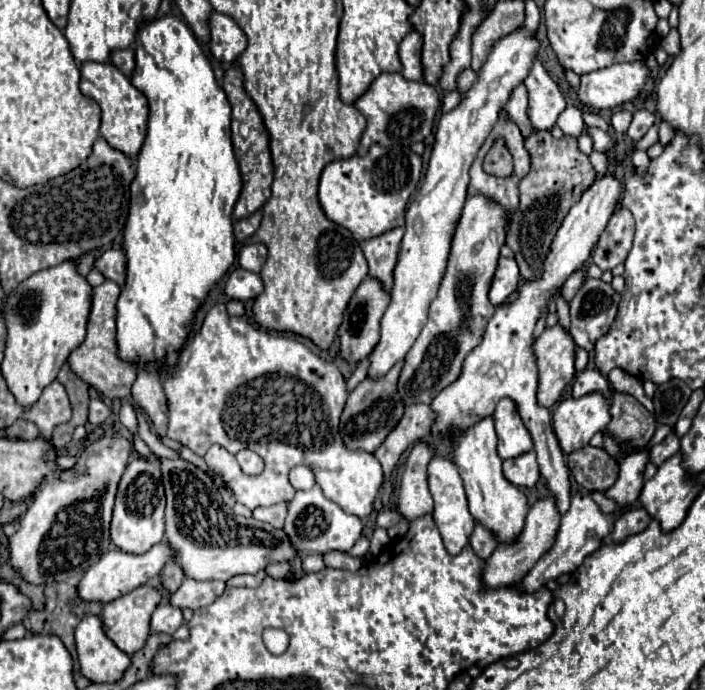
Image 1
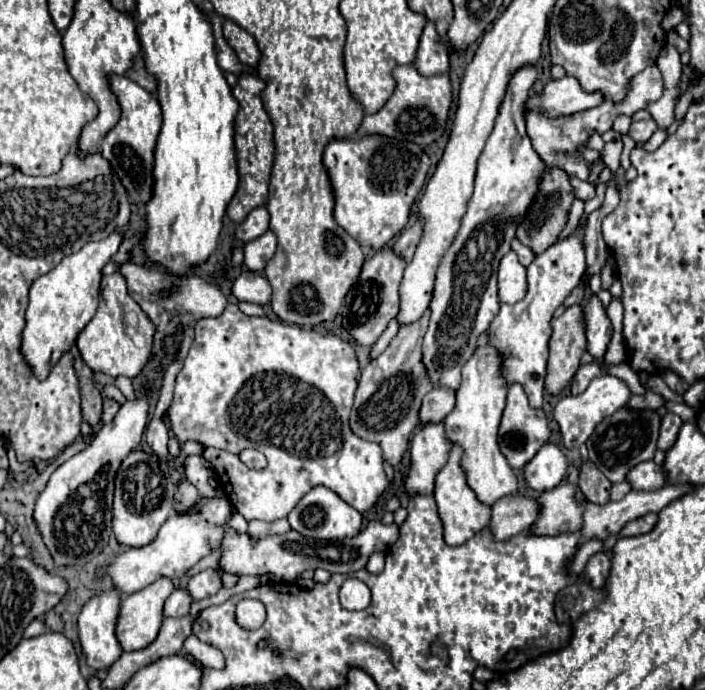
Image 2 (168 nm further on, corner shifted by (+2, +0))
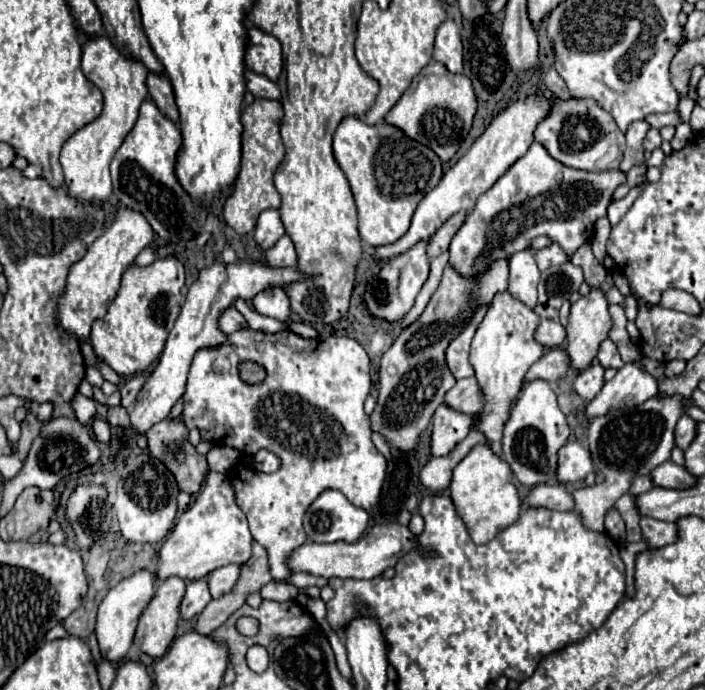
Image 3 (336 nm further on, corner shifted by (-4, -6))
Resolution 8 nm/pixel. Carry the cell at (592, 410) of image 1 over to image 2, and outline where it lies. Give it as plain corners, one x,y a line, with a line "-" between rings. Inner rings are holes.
602,374
602,376
598,376
598,378
594,378
590,382
586,392
578,394
578,396
562,398
554,408
554,418
560,424
564,446
566,448
580,448
590,438
596,424
602,422
602,418
614,414
614,410
626,406
630,396
632,396
632,392
630,392
630,388
628,388
628,384
624,380
620,380
616,376
610,376
610,374

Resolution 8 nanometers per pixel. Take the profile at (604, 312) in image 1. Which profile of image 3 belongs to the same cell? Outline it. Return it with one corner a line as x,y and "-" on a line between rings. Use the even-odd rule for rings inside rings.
606,338
602,344
600,344
600,350
598,350
598,360
604,368
622,368
626,362
620,358
620,352
618,352
618,346

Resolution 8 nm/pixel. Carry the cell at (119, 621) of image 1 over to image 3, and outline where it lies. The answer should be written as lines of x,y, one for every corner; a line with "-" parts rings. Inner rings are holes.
172,576
158,584
154,598
140,614
134,644
152,658
162,658
176,636
180,620
178,604
184,596
186,582

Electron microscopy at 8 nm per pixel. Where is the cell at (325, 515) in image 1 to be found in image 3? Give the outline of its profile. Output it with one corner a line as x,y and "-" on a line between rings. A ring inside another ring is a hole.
324,490
304,514
304,530
312,542
356,542
368,524
368,512
352,506
338,490

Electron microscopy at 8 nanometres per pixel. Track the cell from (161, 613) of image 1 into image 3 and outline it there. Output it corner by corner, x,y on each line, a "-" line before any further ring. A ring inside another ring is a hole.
192,580
186,586
186,594
180,602
180,616
182,620
190,620
194,616
198,616
206,604
212,600
210,592
208,592
208,584
206,580

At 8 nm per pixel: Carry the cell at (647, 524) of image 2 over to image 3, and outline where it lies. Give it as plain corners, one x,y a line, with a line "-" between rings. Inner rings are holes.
642,518
640,528
642,528
642,538
648,542
648,548
668,546
676,540
676,524
674,522

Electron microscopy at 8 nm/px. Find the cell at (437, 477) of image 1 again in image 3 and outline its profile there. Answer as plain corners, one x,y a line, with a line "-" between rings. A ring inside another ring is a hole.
478,444
454,468
450,482
450,498
462,516
474,544
490,542
500,530
516,522
520,516
520,496
512,482
510,466
500,460
486,444

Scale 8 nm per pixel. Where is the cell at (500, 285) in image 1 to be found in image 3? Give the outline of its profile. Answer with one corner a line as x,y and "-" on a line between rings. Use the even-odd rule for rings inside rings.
528,250
512,254
508,260
510,278
508,278
508,292
512,298
520,300
528,308
536,306
536,286
540,282
540,270

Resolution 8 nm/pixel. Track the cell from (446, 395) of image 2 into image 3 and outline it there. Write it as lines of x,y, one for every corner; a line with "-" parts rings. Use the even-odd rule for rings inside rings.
464,378
464,380
458,380
444,396
444,404
458,410
458,412
464,412
464,414
470,414
474,416
480,408
482,408
482,396
480,396
480,388
476,384
476,378

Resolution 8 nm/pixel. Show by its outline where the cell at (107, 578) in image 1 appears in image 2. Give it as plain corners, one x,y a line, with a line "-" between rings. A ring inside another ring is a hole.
226,496
216,498
200,498
190,510
172,512
170,518
162,524
154,542
142,548
128,548
126,552
118,554
116,560
108,566
108,574
114,586
122,594
132,594
148,584
156,582
162,576
168,578
182,578
200,558
208,556
214,550
220,550
224,538
224,526
228,518
234,514
234,506

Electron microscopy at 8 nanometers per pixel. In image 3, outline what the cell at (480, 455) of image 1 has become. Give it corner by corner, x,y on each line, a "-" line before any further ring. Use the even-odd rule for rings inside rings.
502,292
494,296
472,340
470,364
474,368
474,376
478,380
484,398
474,428
486,436
486,442
496,456
502,456
502,432
510,418
512,402
518,398
520,390
524,388
524,376
530,370
530,366
538,362
544,354
544,348
534,340
536,324
538,324
538,316
534,314
532,308
520,304
508,292

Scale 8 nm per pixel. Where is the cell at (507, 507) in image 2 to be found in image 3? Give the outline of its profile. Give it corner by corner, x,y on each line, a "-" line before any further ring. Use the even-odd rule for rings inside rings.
538,484
522,500
526,508
548,508
548,510
572,510
572,496
562,484

